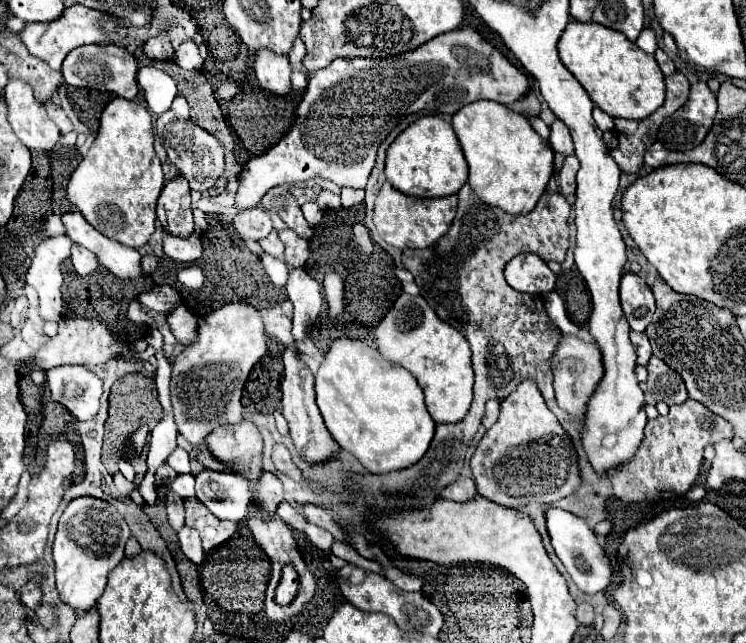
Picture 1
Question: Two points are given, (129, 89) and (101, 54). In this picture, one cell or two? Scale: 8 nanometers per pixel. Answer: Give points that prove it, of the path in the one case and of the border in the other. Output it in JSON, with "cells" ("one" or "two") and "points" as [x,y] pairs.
{"cells":"one","points":[[114,71]]}

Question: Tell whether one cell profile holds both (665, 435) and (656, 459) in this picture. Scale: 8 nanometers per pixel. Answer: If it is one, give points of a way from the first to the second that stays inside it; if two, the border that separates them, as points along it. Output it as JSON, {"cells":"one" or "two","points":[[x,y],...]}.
{"cells":"one","points":[[662,447]]}

